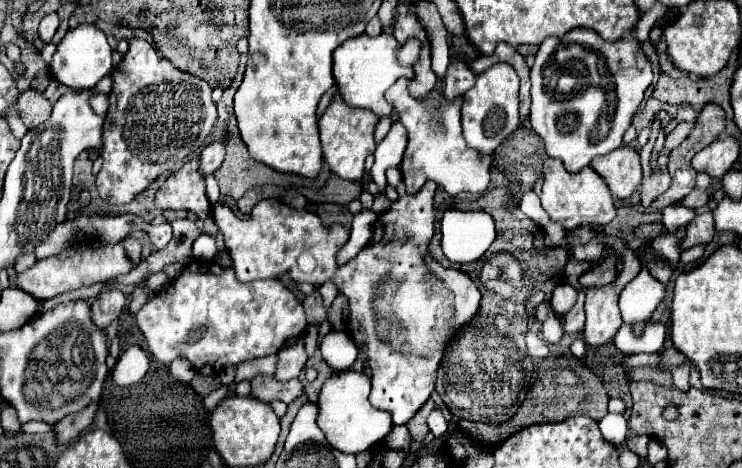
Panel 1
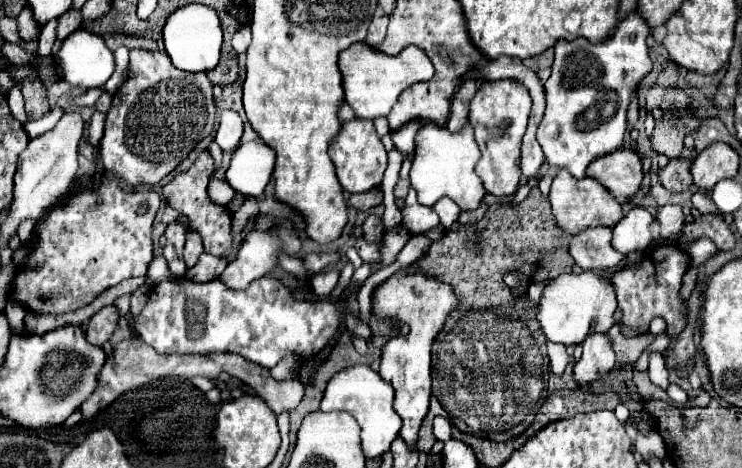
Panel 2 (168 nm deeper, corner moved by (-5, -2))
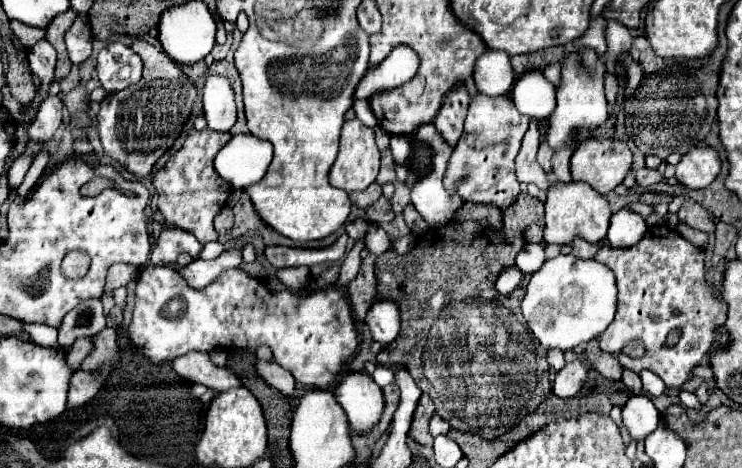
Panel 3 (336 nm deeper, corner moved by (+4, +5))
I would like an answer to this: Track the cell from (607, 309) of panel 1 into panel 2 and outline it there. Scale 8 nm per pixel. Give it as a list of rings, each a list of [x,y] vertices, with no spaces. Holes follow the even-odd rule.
[[[590,331],[586,341],[582,343],[582,347],[584,347],[582,357],[574,365],[574,377],[576,377],[578,385],[600,379],[616,363],[616,353],[612,349],[614,343],[608,333]]]

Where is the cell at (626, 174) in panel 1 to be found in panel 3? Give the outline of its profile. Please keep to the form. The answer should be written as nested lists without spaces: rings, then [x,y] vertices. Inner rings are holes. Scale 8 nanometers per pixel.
[[[583,140],[571,156],[571,180],[587,182],[599,194],[611,192],[631,170],[631,150],[621,140]]]

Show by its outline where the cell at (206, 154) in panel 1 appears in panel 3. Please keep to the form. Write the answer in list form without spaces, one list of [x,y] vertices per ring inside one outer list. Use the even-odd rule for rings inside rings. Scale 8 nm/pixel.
[[[207,76],[201,100],[207,126],[215,132],[229,132],[237,120],[231,82],[223,76]]]

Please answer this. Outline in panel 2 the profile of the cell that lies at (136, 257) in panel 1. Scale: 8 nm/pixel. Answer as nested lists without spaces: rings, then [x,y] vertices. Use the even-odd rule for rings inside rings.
[[[106,177],[102,185],[94,191],[80,189],[64,207],[50,211],[50,217],[46,217],[46,223],[42,223],[42,227],[34,229],[36,243],[28,259],[16,267],[10,295],[14,295],[14,299],[18,299],[26,309],[58,315],[84,307],[86,303],[90,303],[90,299],[124,279],[144,277],[152,261],[152,223],[158,207],[158,193],[126,191],[110,177]],[[140,207],[146,207],[146,213],[140,213]]]

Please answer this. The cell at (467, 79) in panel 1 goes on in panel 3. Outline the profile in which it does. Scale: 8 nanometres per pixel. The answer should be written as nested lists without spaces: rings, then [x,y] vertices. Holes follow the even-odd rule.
[[[455,88],[445,96],[445,102],[439,110],[439,114],[435,116],[433,124],[437,128],[437,132],[441,134],[441,138],[449,144],[449,146],[457,146],[461,134],[463,134],[463,122],[467,116],[467,108],[469,108],[469,94],[467,90]]]

